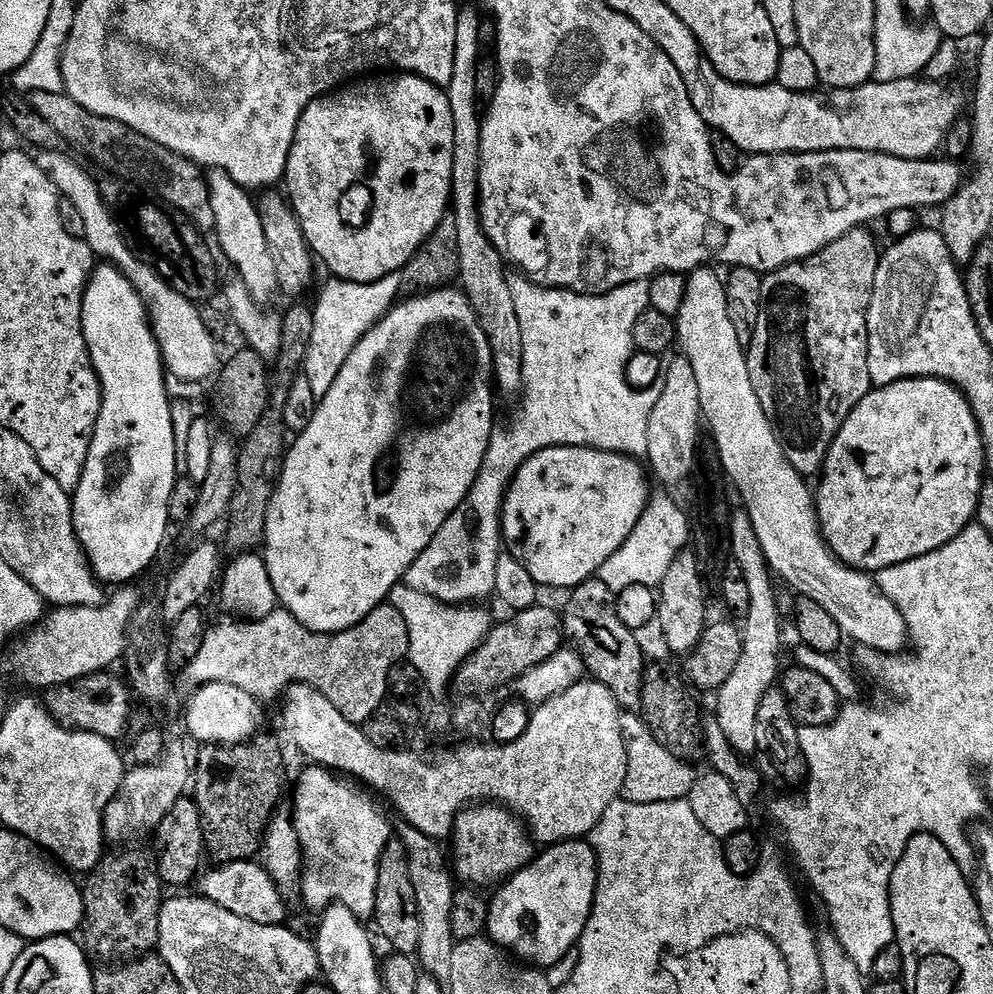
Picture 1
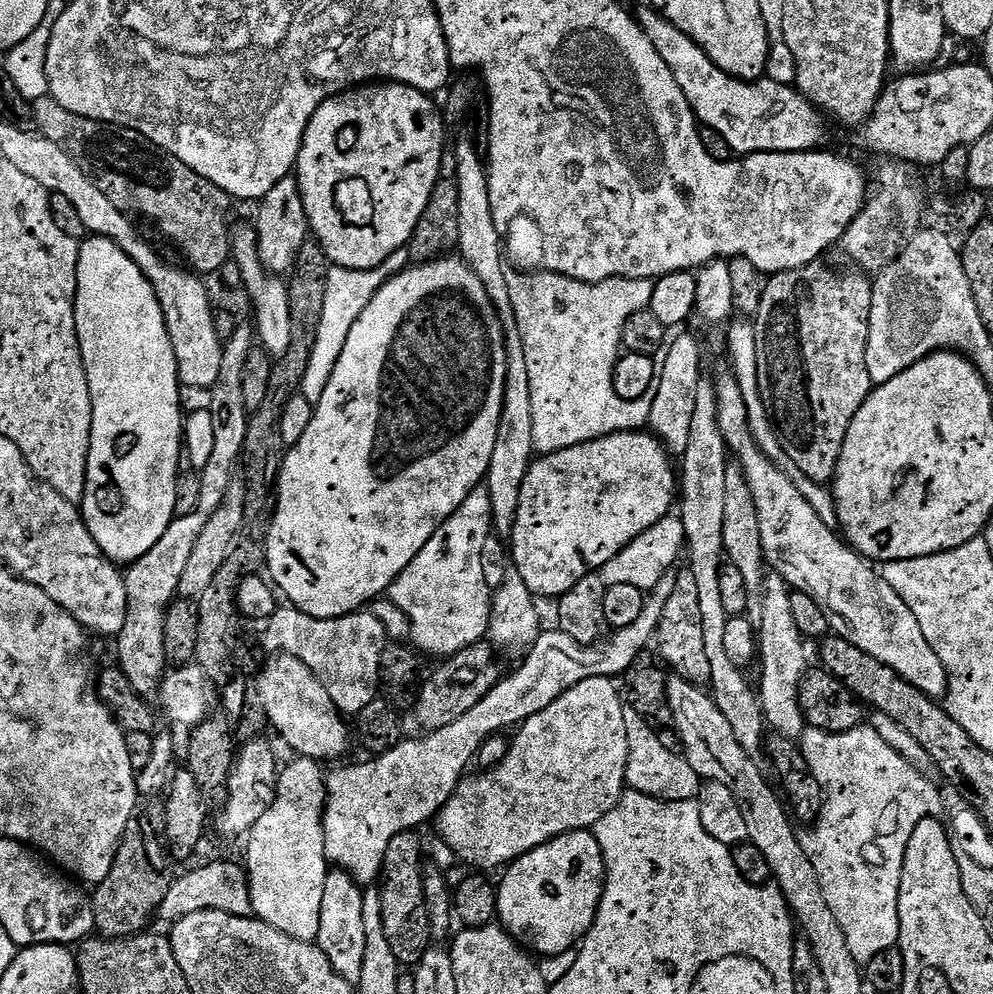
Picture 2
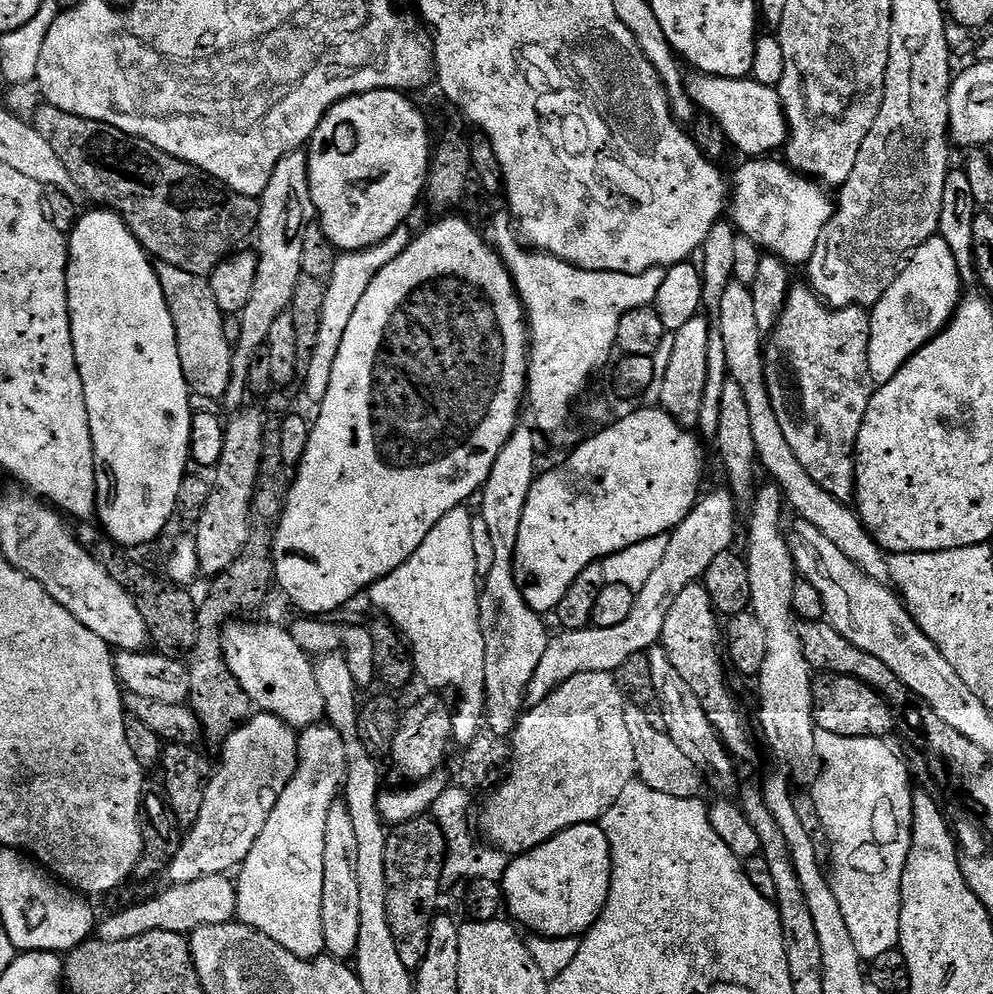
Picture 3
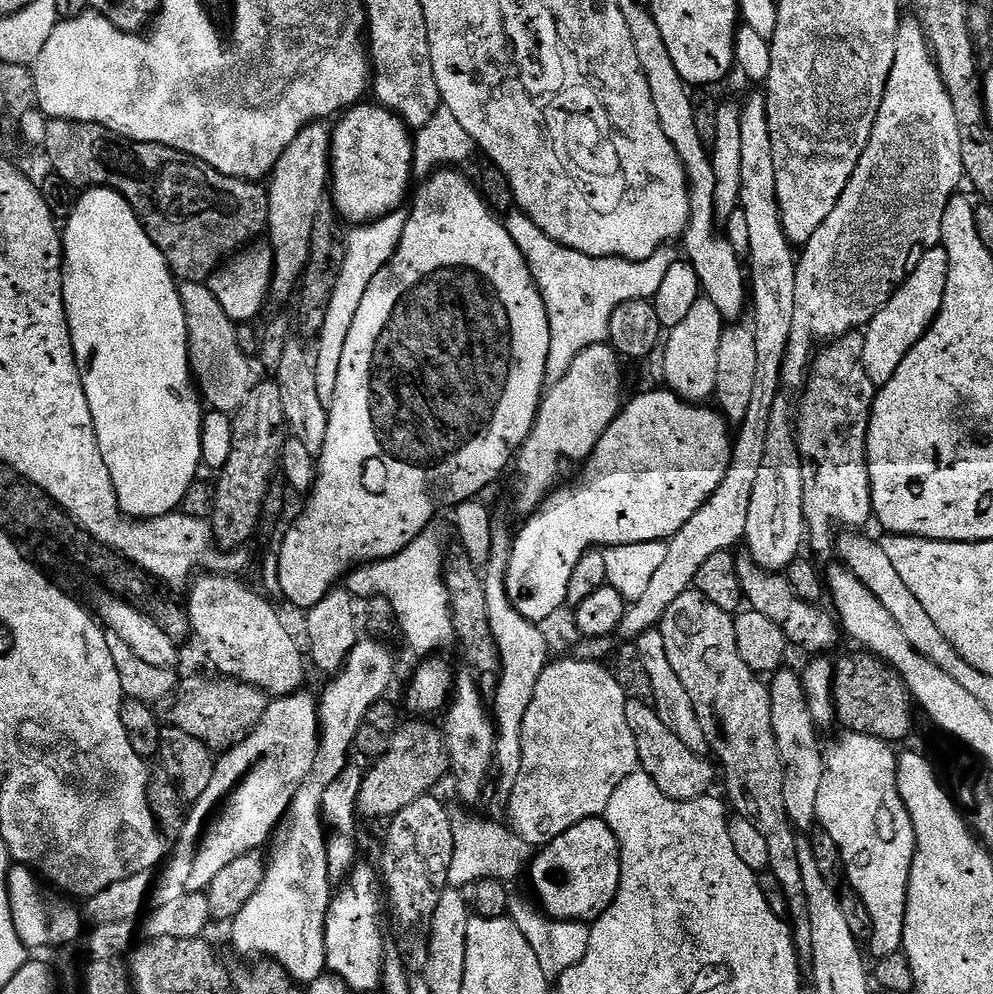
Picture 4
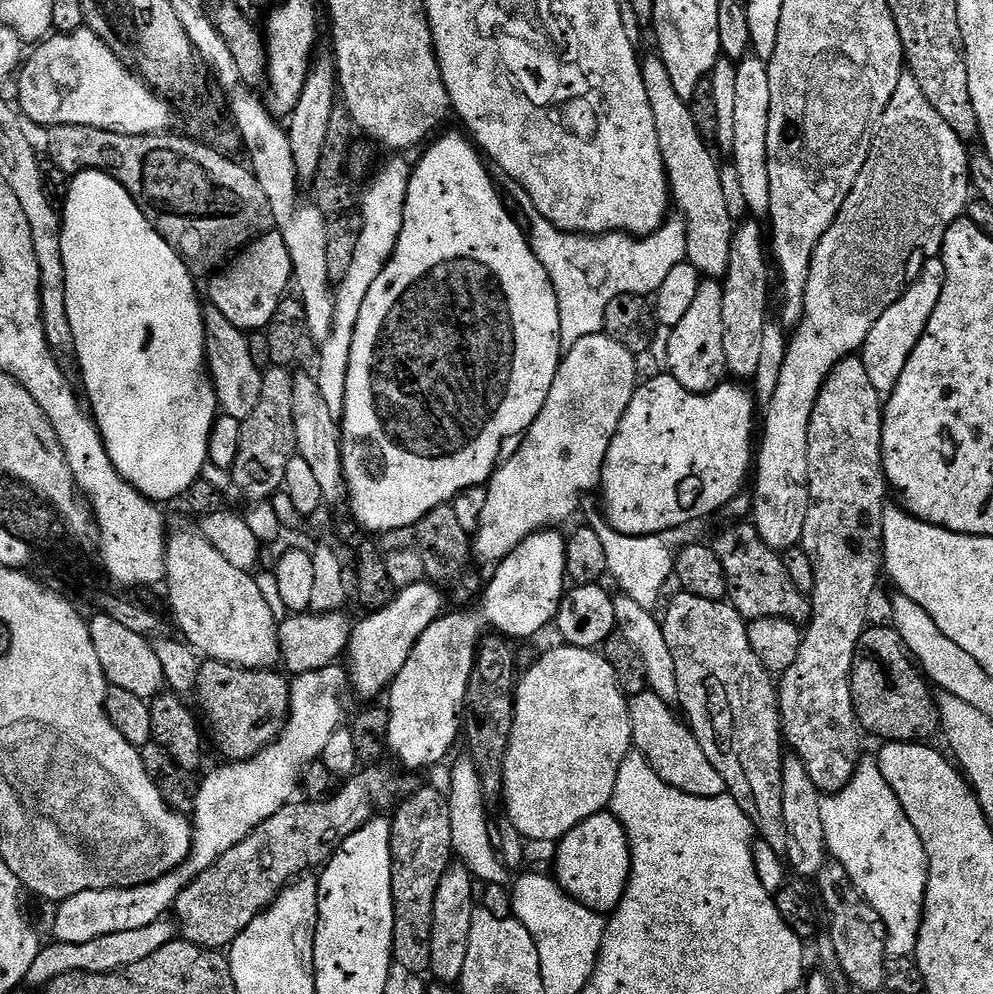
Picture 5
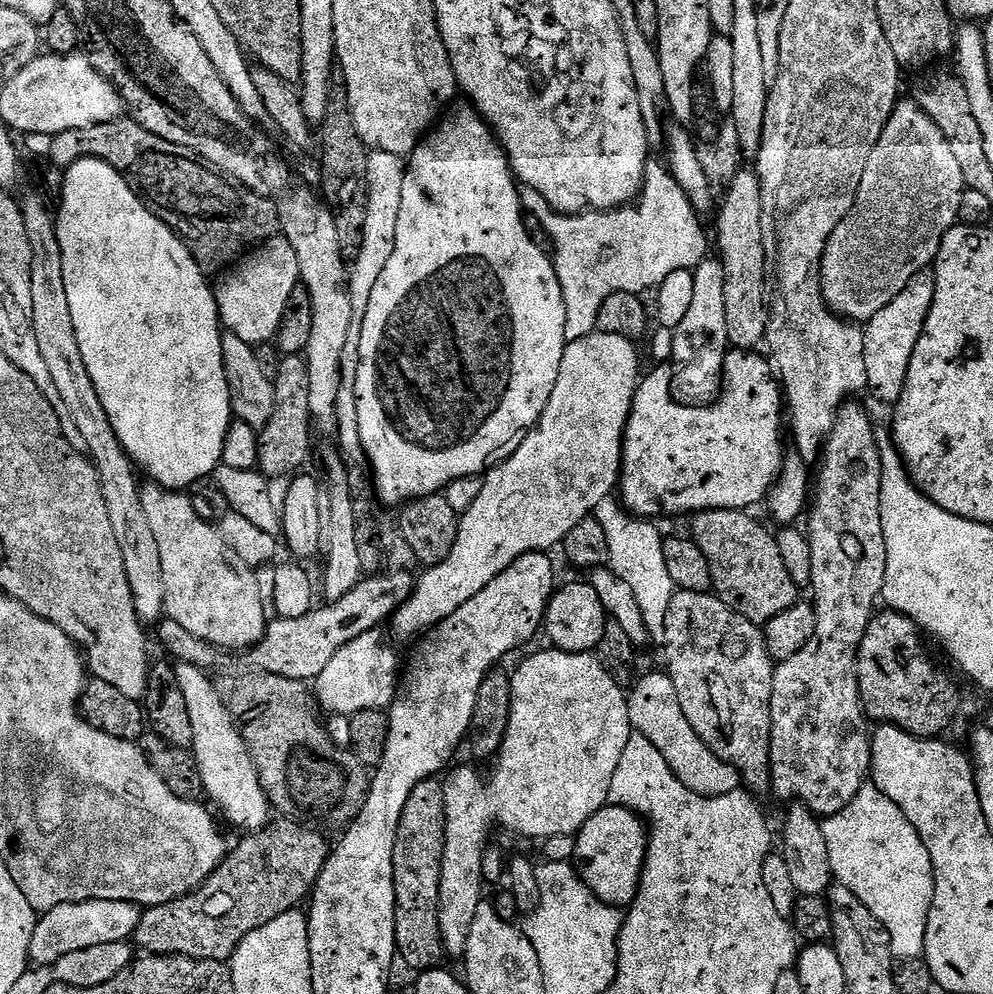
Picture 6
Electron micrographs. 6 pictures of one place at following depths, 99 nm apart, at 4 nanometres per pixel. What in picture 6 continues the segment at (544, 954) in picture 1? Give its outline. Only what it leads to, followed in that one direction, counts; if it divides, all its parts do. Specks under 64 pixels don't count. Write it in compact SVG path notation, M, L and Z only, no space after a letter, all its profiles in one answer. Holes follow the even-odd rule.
M606 806L594 814L580 827L576 833L576 855L574 867L579 872L582 882L600 899L612 908L621 910L631 905L632 899L640 885L640 875L644 869L644 861L648 858L648 829L643 820L628 808Z

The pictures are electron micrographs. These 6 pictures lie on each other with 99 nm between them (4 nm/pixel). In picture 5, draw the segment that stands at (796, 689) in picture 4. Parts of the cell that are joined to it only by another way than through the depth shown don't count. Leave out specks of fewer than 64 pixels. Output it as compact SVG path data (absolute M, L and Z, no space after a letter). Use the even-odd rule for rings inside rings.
M792 754L784 762L784 781L782 782L782 811L786 821L786 834L788 835L788 851L786 853L786 864L794 873L800 876L814 878L826 860L830 856L830 845L828 842L828 829L822 793L814 786L806 766L800 757Z

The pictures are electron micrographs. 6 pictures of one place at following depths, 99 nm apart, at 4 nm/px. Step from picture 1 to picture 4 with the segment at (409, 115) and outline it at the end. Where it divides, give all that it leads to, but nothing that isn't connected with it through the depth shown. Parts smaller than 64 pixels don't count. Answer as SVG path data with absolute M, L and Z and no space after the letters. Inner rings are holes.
M361 102L347 109L336 122L336 128L334 124L331 129L330 199L337 212L359 226L401 207L408 184L413 183L414 136L408 125L375 102Z

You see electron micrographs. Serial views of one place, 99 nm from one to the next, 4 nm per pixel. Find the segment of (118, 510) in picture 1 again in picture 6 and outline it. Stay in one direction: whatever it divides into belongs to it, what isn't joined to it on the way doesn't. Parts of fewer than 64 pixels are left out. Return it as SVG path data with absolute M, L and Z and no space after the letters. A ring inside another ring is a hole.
M80 160L74 166L70 166L64 172L64 191L59 197L59 204L60 216L58 212L54 223L58 242L62 246L62 274L66 278L66 299L70 302L70 314L74 317L74 330L78 334L82 362L86 362L86 370L90 370L94 390L98 390L98 398L110 418L114 434L120 445L124 447L124 453L131 458L133 465L143 475L144 472L148 475L149 481L159 484L162 488L188 490L190 487L191 489L205 478L211 477L215 469L222 464L222 446L228 427L234 419L230 402L230 386L222 358L224 332L213 285L206 273L197 266L192 251L184 245L183 240L142 203L132 187L125 182L124 177L115 172L106 162Z

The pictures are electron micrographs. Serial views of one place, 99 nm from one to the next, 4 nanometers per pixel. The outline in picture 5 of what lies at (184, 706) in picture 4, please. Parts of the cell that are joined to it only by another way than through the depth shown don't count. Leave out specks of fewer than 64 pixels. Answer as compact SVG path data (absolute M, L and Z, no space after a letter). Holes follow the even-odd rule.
M205 659L200 666L196 679L195 699L200 699L208 720L212 723L212 732L216 735L216 744L225 752L229 761L248 760L268 747L279 736L288 720L288 707L292 693L289 681L279 676L279 671L266 668L239 668L226 662Z

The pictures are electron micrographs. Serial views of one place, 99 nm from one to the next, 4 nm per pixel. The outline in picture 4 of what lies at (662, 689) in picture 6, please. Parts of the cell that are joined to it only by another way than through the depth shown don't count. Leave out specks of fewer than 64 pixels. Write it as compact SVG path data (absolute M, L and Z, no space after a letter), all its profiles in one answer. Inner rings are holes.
M629 700L626 706L626 722L630 722L630 730L634 730L640 755L639 767L658 786L658 790L662 790L662 794L666 794L672 800L698 800L713 791L712 783L718 780L718 772L713 761L701 753L690 750L690 746L685 746L675 734L670 734L666 722L658 718L651 703Z

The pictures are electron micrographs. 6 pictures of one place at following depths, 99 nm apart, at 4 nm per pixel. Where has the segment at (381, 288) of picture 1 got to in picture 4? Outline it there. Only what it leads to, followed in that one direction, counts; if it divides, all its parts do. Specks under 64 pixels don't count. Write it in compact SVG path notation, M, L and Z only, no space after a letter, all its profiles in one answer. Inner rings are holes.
M401 206L395 208L393 212L387 212L384 216L379 216L376 220L369 220L367 224L353 227L346 236L346 258L340 267L338 274L338 286L334 286L334 298L330 298L330 310L326 310L326 322L322 326L316 352L314 348L314 363L316 365L316 377L318 378L318 395L322 397L325 406L331 406L334 402L334 390L338 390L338 366L342 366L342 349L346 346L346 337L350 334L350 326L354 326L354 314L358 314L358 306L362 306L362 297L366 295L366 290L370 290L370 282L390 263L392 256L398 250L402 242L402 234L406 230L409 209Z

